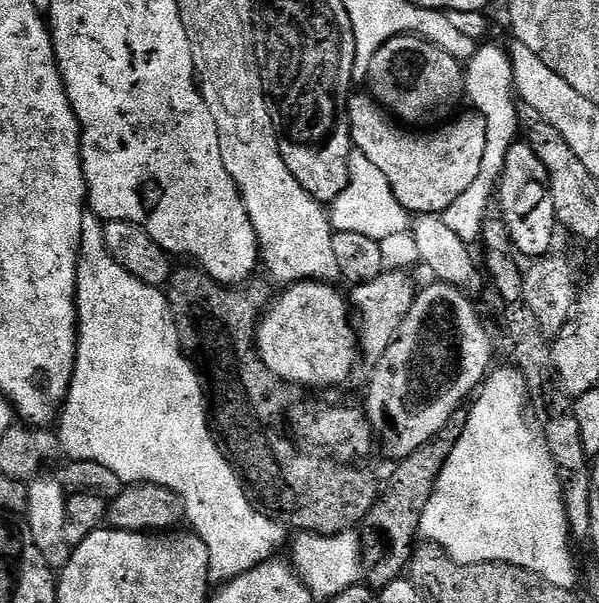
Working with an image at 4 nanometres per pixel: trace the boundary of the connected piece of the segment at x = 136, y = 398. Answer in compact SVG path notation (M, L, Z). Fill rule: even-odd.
M87 213L84 217L82 248L78 251L78 297L76 300L78 305L78 352L74 362L74 376L70 382L70 392L66 394L66 401L62 404L60 418L56 423L56 434L61 450L65 454L67 451L72 458L79 459L82 463L94 462L96 466L111 471L116 478L123 479L123 484L151 483L175 491L182 498L182 504L186 507L185 522L187 524L190 522L189 526L192 528L193 534L199 535L204 541L204 545L208 545L211 584L225 585L230 580L248 573L253 567L258 567L271 557L277 556L274 554L277 553L278 546L282 542L284 542L283 544L287 542L287 528L277 518L271 517L261 509L256 509L238 472L234 470L229 458L224 454L223 448L212 430L211 420L208 418L208 399L204 394L203 380L194 364L182 353L180 337L174 324L174 315L170 311L167 292L161 287L153 287L132 277L132 273L128 273L128 269L124 269L111 257L104 241L103 226L103 220L93 213Z

